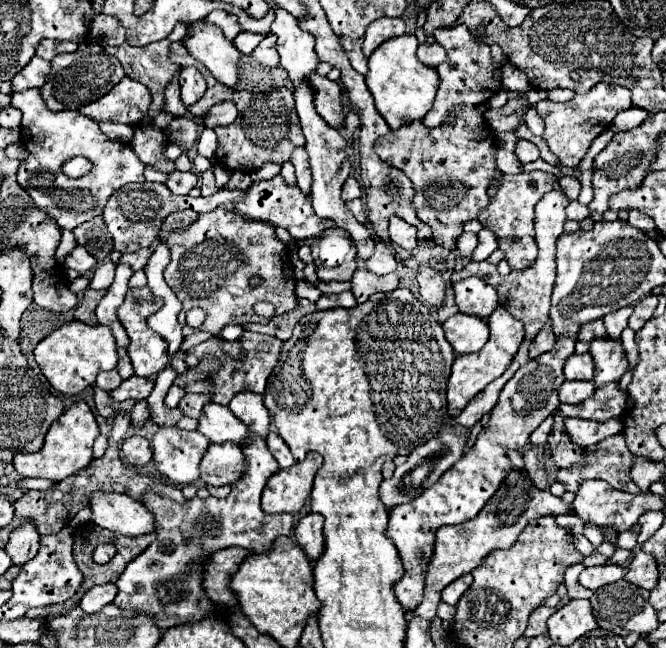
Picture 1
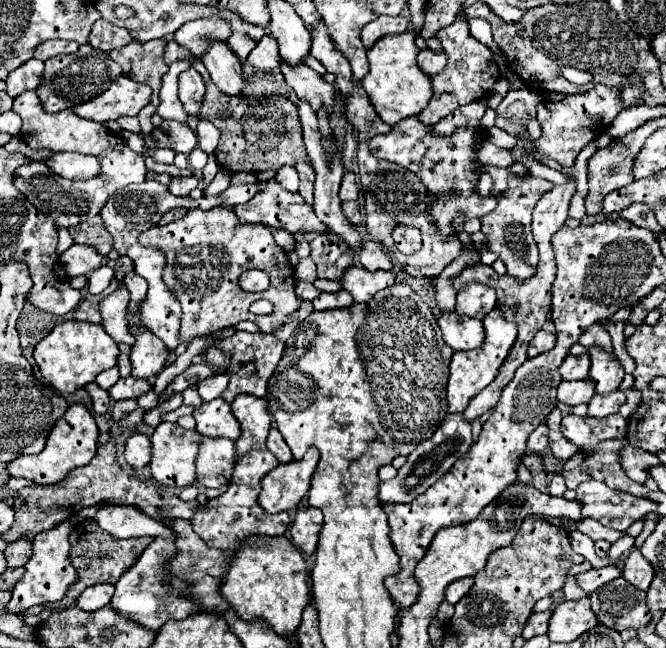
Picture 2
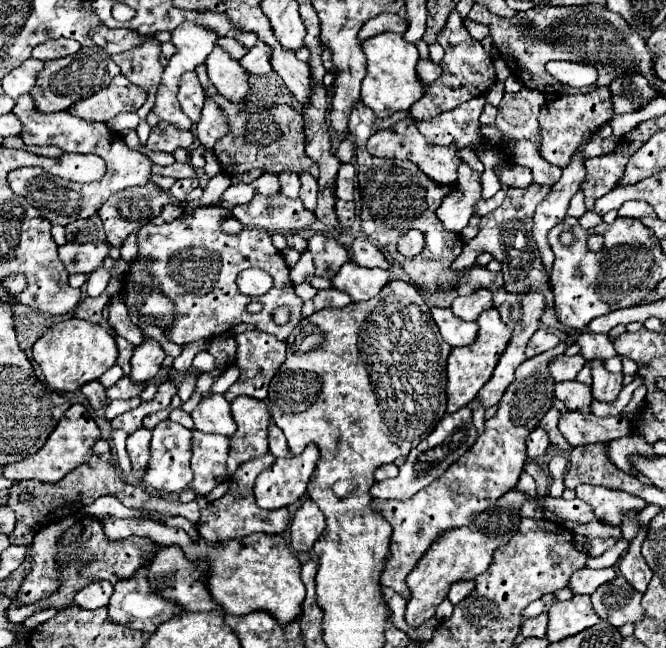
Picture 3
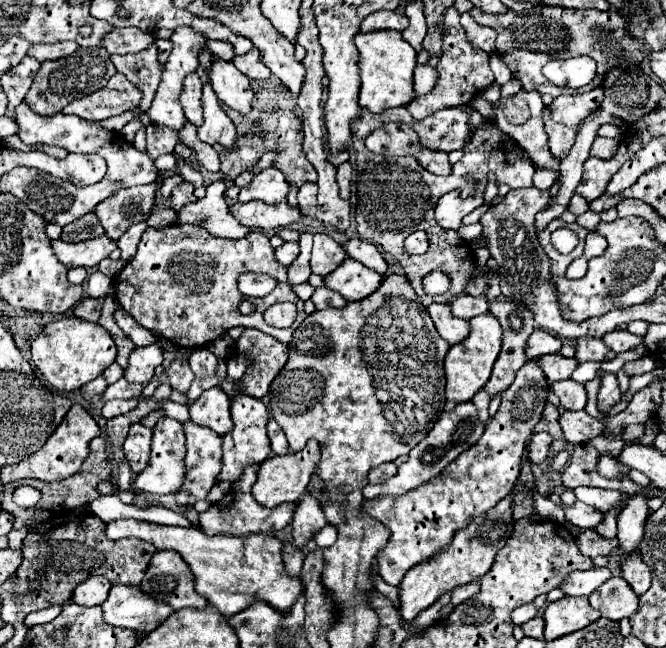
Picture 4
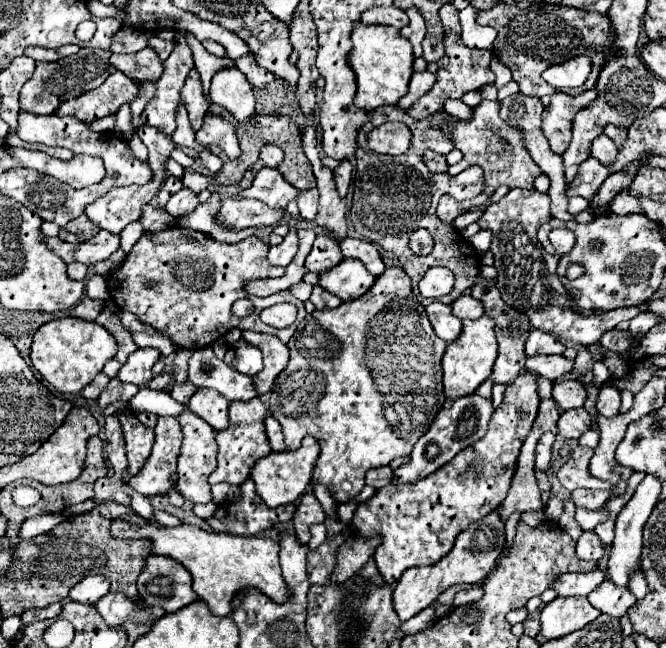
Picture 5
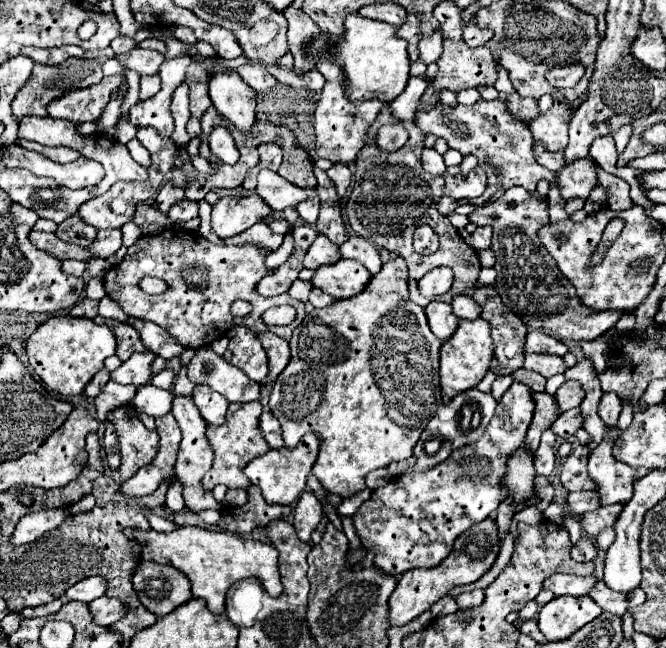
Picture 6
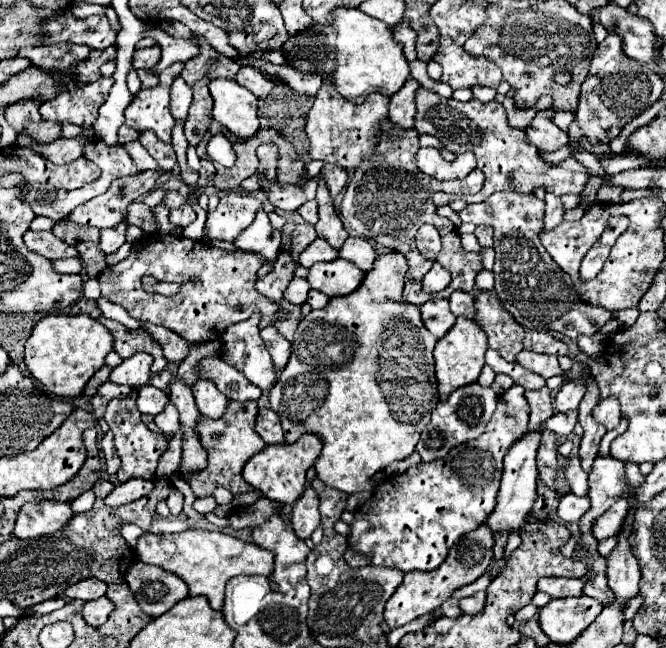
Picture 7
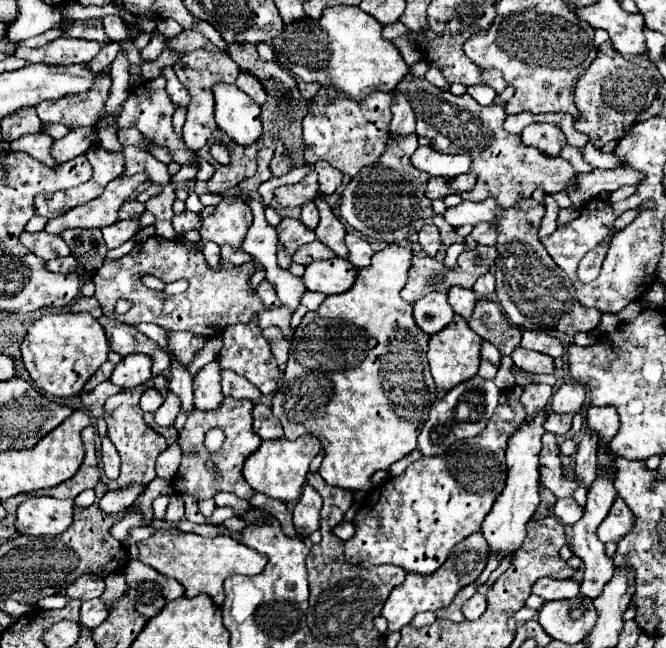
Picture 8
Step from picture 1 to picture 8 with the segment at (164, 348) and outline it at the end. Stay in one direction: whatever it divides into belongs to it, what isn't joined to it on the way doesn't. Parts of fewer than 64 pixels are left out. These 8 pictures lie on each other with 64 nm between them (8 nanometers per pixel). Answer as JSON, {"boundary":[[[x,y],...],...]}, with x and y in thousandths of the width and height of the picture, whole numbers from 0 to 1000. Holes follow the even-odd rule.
{"boundary":[[[198,546],[192,552],[183,552],[180,562],[174,562],[165,590],[183,599],[201,599],[210,593],[219,593],[228,577],[225,577],[228,552],[219,546]]]}

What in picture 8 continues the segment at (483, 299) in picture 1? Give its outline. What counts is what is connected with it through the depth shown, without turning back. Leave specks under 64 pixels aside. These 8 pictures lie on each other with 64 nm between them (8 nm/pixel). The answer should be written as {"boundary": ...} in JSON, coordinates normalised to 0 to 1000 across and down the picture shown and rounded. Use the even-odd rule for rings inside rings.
{"boundary":[[[679,444],[673,451],[673,469],[679,472],[679,478],[694,488],[694,491],[706,491],[709,488],[709,478],[712,478],[712,469],[715,469],[715,457],[709,448],[700,448],[700,444]]]}

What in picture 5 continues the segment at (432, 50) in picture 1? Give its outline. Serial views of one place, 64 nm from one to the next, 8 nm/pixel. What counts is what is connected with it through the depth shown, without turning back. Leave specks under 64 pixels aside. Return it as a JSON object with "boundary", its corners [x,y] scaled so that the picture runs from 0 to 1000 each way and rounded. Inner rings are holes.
{"boundary":[[[634,108],[634,111],[622,111],[619,123],[616,123],[616,136],[613,136],[613,145],[601,154],[601,167],[613,170],[631,148],[637,148],[649,130],[655,127],[655,114],[652,111],[643,111],[643,108]]]}

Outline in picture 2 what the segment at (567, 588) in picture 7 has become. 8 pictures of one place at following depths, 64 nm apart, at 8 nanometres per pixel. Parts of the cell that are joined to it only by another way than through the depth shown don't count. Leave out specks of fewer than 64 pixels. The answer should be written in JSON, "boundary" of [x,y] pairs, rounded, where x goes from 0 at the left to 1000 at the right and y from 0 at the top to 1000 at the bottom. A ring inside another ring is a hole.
{"boundary":[[[907,873],[907,877],[889,877],[883,883],[868,886],[868,901],[871,907],[877,907],[880,914],[892,914],[895,907],[907,904],[910,898],[928,892],[934,886],[934,880],[928,873]]]}

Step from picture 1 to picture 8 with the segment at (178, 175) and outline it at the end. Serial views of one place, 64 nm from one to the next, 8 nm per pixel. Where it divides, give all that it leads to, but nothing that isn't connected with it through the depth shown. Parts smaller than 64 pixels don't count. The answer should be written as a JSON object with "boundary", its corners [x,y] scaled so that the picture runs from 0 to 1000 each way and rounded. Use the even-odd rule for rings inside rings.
{"boundary":[[[276,324],[273,330],[261,330],[258,346],[261,346],[261,355],[264,355],[264,358],[273,364],[273,361],[279,361],[282,355],[300,352],[300,336],[297,336],[297,330]]]}

